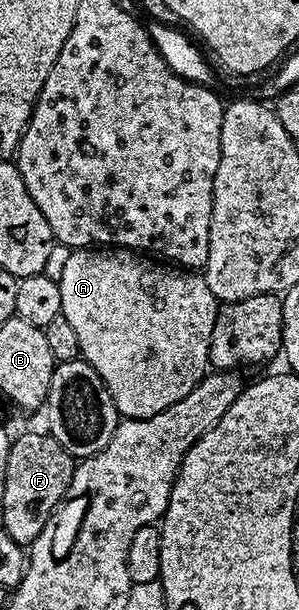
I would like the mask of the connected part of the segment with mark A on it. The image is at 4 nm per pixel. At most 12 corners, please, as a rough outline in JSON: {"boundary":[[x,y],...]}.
{"boundary":[[130,248],[57,273],[83,361],[120,416],[209,370],[206,277]]}

